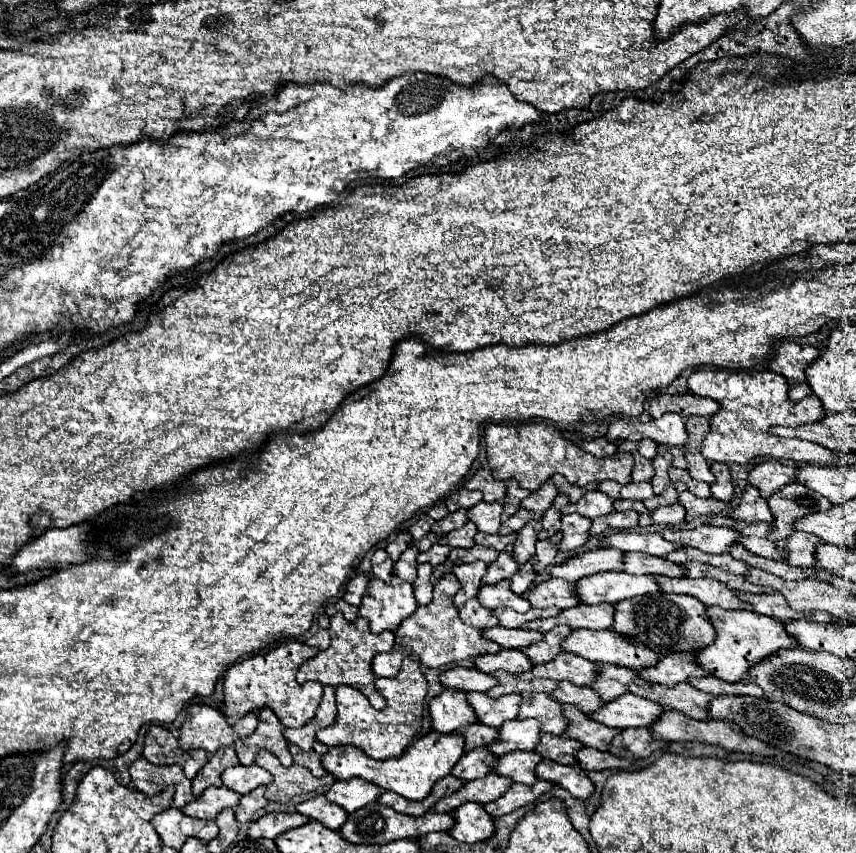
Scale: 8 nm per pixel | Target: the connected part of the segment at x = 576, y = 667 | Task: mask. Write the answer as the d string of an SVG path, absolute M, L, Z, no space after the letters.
M560 653L554 661L544 663L544 665L534 665L532 671L520 673L518 679L548 677L554 681L570 681L574 685L592 685L596 683L598 673L600 673L598 663L592 663L572 653Z

